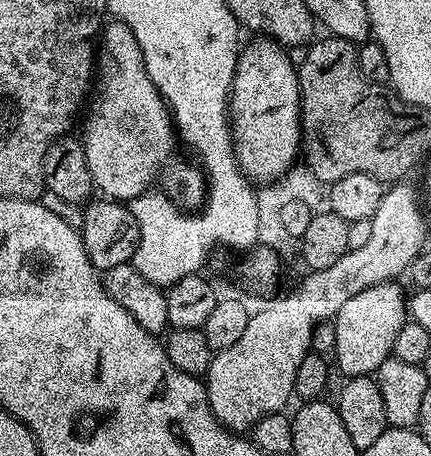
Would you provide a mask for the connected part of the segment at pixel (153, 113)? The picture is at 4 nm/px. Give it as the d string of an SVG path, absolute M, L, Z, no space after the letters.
M110 20L103 25L96 43L96 74L96 85L84 114L86 127L80 133L84 156L88 160L88 170L92 172L95 187L99 191L103 190L101 193L107 199L129 200L145 194L162 174L161 189L179 207L201 207L208 189L206 175L193 161L170 162L170 157L174 154L174 142L176 146L174 120L170 117L170 107L160 96L156 84L152 84L152 76L148 76L148 68L144 68L144 52L140 52L140 44L136 44L136 36L132 36L132 28L128 28L128 24Z

